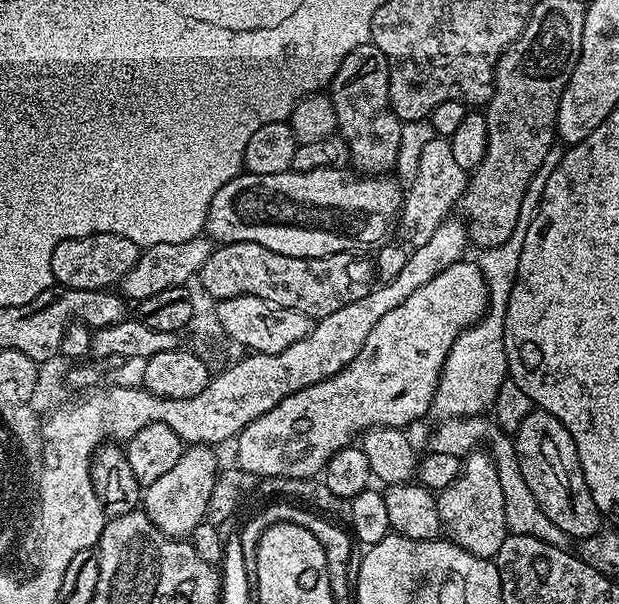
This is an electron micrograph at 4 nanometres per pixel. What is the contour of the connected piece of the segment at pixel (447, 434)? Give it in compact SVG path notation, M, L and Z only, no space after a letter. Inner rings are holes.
M483 414L476 416L453 416L441 419L439 421L441 424L432 432L431 451L438 454L454 454L463 458L469 452L483 446L488 455L492 457L498 470L498 482L502 484L502 498L504 499L506 526L509 533L513 536L538 538L550 546L568 548L570 538L562 530L558 530L558 526L554 526L554 522L550 522L550 518L546 518L542 506L538 506L534 494L530 494L530 486L526 486L526 478L522 478L522 470L516 457L516 446L513 437L509 433L507 436L498 425L491 424L487 420L488 418L487 415Z

